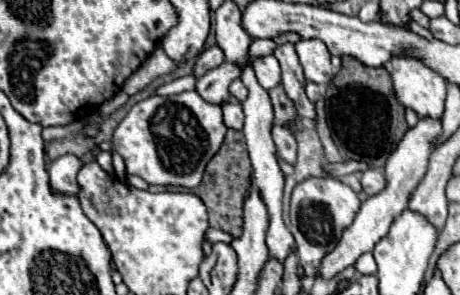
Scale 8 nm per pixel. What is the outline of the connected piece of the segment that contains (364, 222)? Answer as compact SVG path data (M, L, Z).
M420 117L420 121L402 135L396 149L388 155L388 161L386 161L386 167L384 167L384 175L386 175L384 191L380 191L378 195L368 197L362 203L362 207L356 213L352 225L344 229L338 245L322 257L318 277L334 279L346 267L352 267L362 253L372 251L372 245L376 245L376 241L380 241L380 237L384 237L384 233L388 233L392 221L404 211L404 207L408 207L412 191L416 189L416 185L422 181L424 173L428 171L428 159L430 159L432 151L436 149L434 141L440 137L440 133L442 133L442 121L440 119Z

